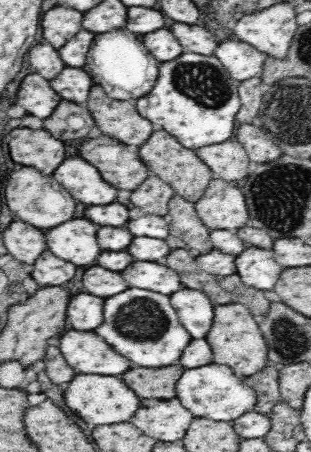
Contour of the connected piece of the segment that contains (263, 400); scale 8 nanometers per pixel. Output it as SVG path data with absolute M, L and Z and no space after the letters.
M266 366L250 376L242 378L248 387L257 392L257 403L254 410L262 414L269 414L282 398L279 391L279 370Z

